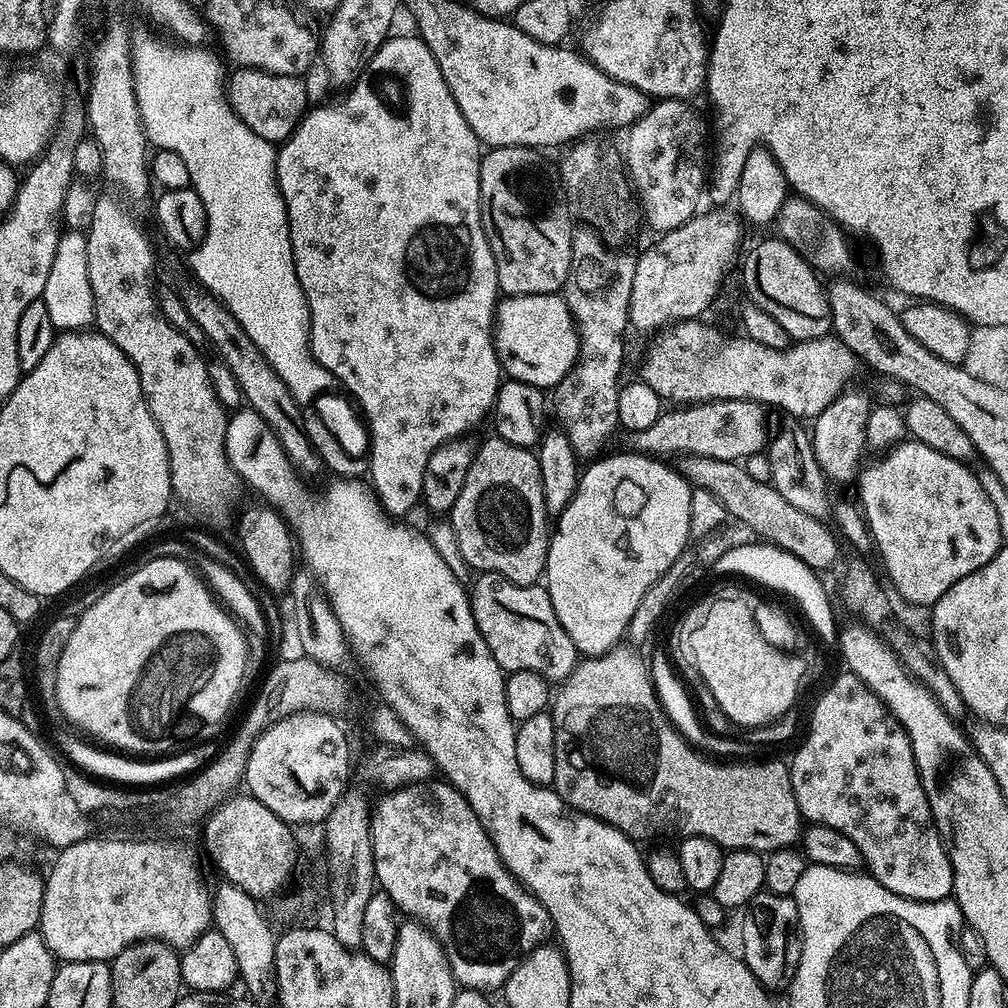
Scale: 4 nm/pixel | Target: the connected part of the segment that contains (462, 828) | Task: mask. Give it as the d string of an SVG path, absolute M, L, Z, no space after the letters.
M433 778L422 784L410 784L407 788L397 788L389 791L387 795L388 797L377 808L375 805L374 811L371 813L372 853L374 854L377 885L388 893L388 897L395 902L397 909L403 915L404 912L408 915L405 917L411 918L417 924L423 924L432 933L433 938L436 939L444 951L446 962L452 971L452 977L456 979L457 985L481 990L499 989L510 978L510 974L514 969L520 965L522 953L532 952L547 941L544 939L547 938L548 932L550 936L553 931L552 920L548 916L548 911L540 905L540 901L517 880L516 875L500 860L498 850L492 839L486 835L478 814L474 814L470 802L466 802L466 798L457 788L453 788L447 782L441 782L439 779Z

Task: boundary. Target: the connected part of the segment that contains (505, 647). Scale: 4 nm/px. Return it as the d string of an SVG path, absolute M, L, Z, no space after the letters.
M481 572L470 584L474 622L494 654L494 662L505 674L518 670L534 670L549 682L562 682L576 669L578 653L570 634L558 622L547 587L531 584L518 586L496 572Z

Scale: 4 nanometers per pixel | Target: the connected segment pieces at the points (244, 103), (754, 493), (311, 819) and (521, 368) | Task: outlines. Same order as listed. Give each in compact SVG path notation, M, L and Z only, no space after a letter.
M240 68L229 75L226 91L230 106L262 138L283 142L298 127L305 112L309 111L308 88L299 76L275 76L272 72L260 72L257 68Z
M687 454L681 455L677 460L674 464L676 471L693 488L710 490L710 494L714 494L714 498L722 502L729 517L749 527L756 538L794 554L807 568L813 570L828 568L835 562L838 538L833 529L831 527L828 529L827 523L821 519L804 514L797 507L786 502L771 484L750 478L750 474L746 474L743 463Z
M323 712L290 714L266 729L250 750L244 775L247 791L289 826L323 825L349 787L348 740L336 723Z
M526 294L525 296L504 296L497 303L494 317L494 343L496 357L500 360L503 375L510 380L526 382L530 386L541 390L555 389L558 382L572 369L576 360L579 340L576 337L576 324L568 309L563 295Z

